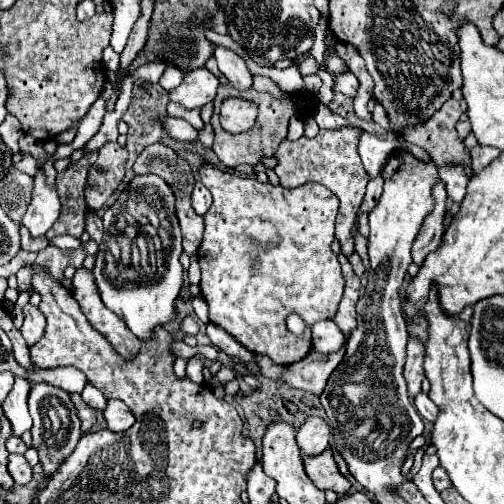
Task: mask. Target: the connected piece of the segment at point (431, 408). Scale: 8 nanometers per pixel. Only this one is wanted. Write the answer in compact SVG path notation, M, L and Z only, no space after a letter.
M420 393L420 395L414 399L414 405L416 405L416 409L418 409L418 413L420 413L422 419L426 419L426 421L430 421L430 423L436 421L436 417L438 417L438 407L430 401L430 397L428 397L426 393Z

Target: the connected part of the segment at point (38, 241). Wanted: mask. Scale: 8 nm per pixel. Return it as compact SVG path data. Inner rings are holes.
M22 229L20 233L22 233L22 249L26 249L26 251L40 251L40 249L44 249L48 245L46 235L44 237L32 237L28 233L28 229Z

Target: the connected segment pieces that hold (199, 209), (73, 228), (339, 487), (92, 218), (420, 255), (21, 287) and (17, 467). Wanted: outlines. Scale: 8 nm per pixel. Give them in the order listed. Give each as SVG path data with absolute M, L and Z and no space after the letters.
M198 181L198 183L194 185L194 193L192 193L192 207L194 207L194 211L196 211L198 215L204 215L210 205L212 205L212 195L210 195L210 191Z
M98 153L84 155L80 161L70 163L70 167L56 175L56 187L62 201L62 213L56 225L46 233L50 239L56 235L74 235L80 237L84 233L84 185L86 175L92 163L96 161Z
M328 447L324 453L316 457L304 457L304 467L306 475L312 479L312 483L318 489L332 489L336 495L346 495L350 489L350 481L342 477L338 471L338 465L332 457L332 449Z
M86 209L86 231L88 231L88 235L96 241L96 243L100 243L102 241L102 219L94 213L94 211L90 211L90 209Z
M438 183L434 187L434 201L436 201L434 211L432 211L432 215L426 217L426 221L416 237L416 243L412 245L412 261L416 265L420 265L424 261L424 257L428 253L432 253L442 241L442 235L444 235L442 221L444 221L444 211L446 211L446 199L448 199L448 195L444 189L444 183Z
M24 265L18 273L16 273L16 279L18 279L18 291L26 291L30 289L30 283L32 283L32 265Z
M10 455L8 457L8 473L18 485L28 485L32 481L32 469L26 463L24 455Z

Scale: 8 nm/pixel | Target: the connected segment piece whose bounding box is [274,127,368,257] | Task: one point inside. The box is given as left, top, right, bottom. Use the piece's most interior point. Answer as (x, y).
(331, 158)

